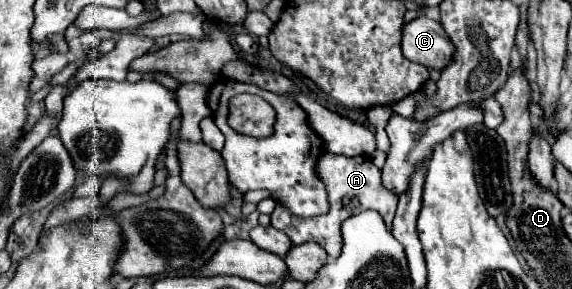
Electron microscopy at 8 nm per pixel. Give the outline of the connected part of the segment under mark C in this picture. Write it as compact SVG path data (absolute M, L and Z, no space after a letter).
M419 16L403 26L401 46L407 60L435 70L445 68L455 54L455 48L441 24L427 16Z

